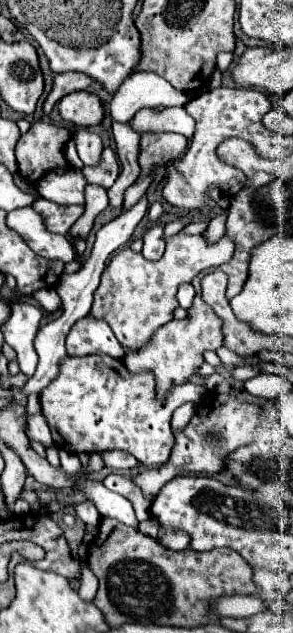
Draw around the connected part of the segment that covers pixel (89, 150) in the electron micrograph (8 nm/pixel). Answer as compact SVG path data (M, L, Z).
M77 130L73 134L73 142L75 142L77 154L83 164L87 164L87 166L99 164L101 152L103 152L103 142L101 142L99 134L95 134L91 130Z

